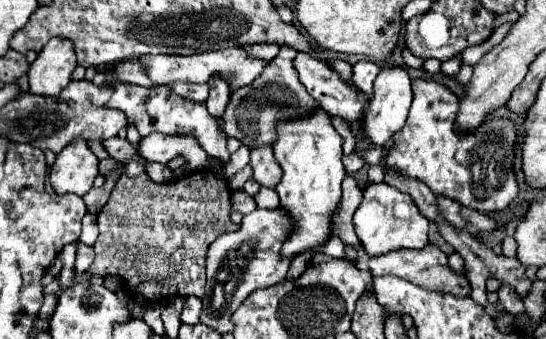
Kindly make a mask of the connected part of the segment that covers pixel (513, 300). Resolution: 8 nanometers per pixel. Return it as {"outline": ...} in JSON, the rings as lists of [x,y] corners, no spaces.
{"outline":[[[503,284],[503,288],[499,290],[499,304],[513,318],[519,318],[519,316],[525,314],[525,306],[523,306],[521,296],[511,286],[507,286],[507,284]]]}

